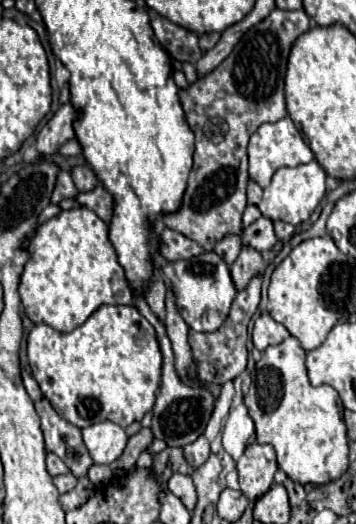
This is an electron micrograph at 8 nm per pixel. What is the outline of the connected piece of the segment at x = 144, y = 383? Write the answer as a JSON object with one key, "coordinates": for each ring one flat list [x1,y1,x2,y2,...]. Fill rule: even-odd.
{"coordinates":[[102,305,90,319,70,333,60,333,46,323,34,325,28,335,28,361,32,377,38,381,42,395,52,403,58,415,76,427,88,427,104,419,128,427,140,421,154,405,156,391,160,387,162,353,156,341,154,327,140,315,134,305]]}

